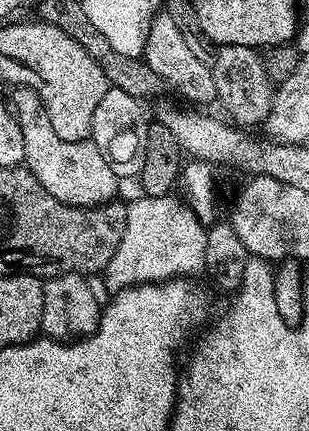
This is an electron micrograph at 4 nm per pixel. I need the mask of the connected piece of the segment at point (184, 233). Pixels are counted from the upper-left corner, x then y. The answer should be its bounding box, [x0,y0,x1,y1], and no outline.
[102,203,208,292]

